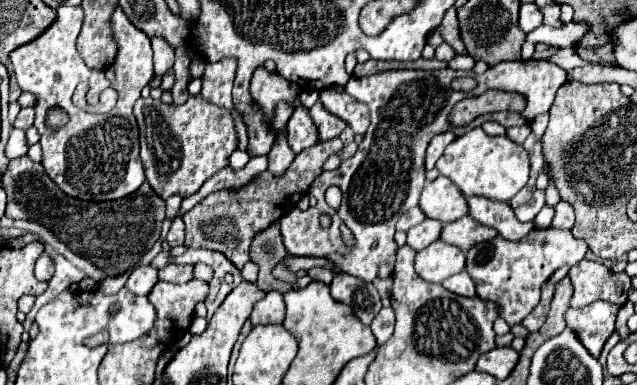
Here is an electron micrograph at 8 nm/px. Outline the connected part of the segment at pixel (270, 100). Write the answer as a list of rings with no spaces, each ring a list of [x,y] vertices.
[[[263,66],[255,70],[253,80],[251,80],[251,96],[263,108],[267,122],[271,122],[273,110],[281,100],[295,104],[297,90],[299,90],[297,84],[283,80],[283,76],[279,74],[269,74]]]

